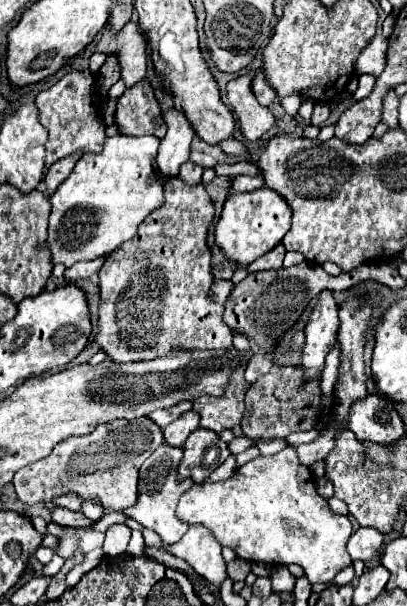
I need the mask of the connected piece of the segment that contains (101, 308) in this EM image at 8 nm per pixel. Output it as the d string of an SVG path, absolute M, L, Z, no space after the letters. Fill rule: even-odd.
M180 178L164 182L164 204L150 212L140 224L134 240L106 256L100 268L100 304L98 304L98 346L114 362L138 362L168 356L172 350L220 350L232 348L232 330L222 320L224 306L208 298L214 282L210 250L206 246L208 226L214 218L214 206L202 184L186 184Z

